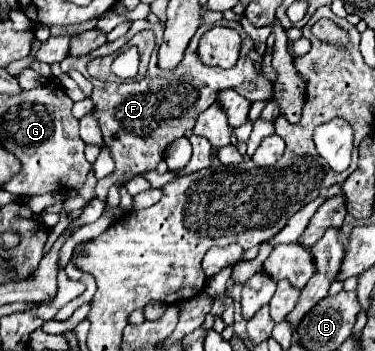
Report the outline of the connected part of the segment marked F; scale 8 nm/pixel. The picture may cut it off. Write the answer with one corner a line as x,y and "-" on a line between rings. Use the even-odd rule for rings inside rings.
137,20
131,25
131,29
127,34
119,39
105,43
98,49
92,51
83,57
65,57
61,61
61,71
67,73
69,69
77,69
93,83
93,93
91,99
97,107
97,119
99,125
103,129
103,139
105,145
109,147
109,153
115,161
115,173
97,181
97,197
101,201
107,199
107,189
111,185
115,185
119,179
123,177
133,177
137,173
145,173
157,167
157,163
163,159
163,151
167,149
169,143
173,143
175,139
183,137
185,131
195,127
197,117
209,109
215,103
215,93
219,93
219,89
235,89
237,93
241,93
243,97
247,97
251,103
253,101
269,101
273,99
273,85
267,77
263,77
261,73
255,71
251,59
247,57
255,45
253,39
243,31
243,27
239,23
233,21
221,21
221,25
236,29
242,39
242,47
240,56
235,67
231,69
215,69
215,67
207,67
199,61
197,57
197,43
199,37
211,29
213,25
205,23
197,29
195,37
191,39
191,45
187,47
187,53
183,57
183,61
179,63
179,69
165,71
158,67
158,47
162,42
163,36
156,36
157,47
155,48
148,65
147,77
141,81
131,81
131,83
105,83
99,79
93,79
87,71
87,64
93,58
112,55
121,51
127,42
138,32
151,29
156,30
156,24
151,24
147,20

